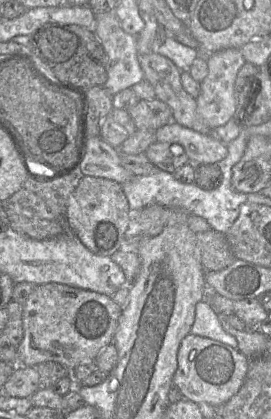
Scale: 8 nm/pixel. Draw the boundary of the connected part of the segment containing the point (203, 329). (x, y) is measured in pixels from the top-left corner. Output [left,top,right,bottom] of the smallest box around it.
[190,301,238,349]

